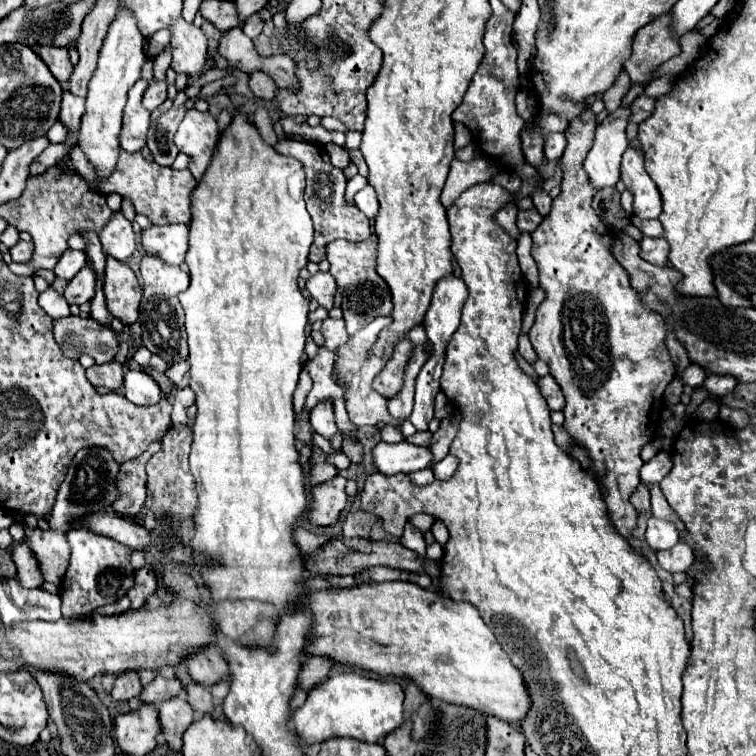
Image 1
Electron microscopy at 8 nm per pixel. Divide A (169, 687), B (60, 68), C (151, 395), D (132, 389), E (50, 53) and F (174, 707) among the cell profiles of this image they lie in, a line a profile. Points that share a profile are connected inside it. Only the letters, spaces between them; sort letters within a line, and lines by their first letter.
A
B E
C D
F

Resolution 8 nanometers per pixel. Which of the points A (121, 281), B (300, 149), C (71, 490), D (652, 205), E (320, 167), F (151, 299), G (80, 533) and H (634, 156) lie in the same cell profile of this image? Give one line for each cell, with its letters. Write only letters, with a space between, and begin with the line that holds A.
A
B E
C
D H
F
G

